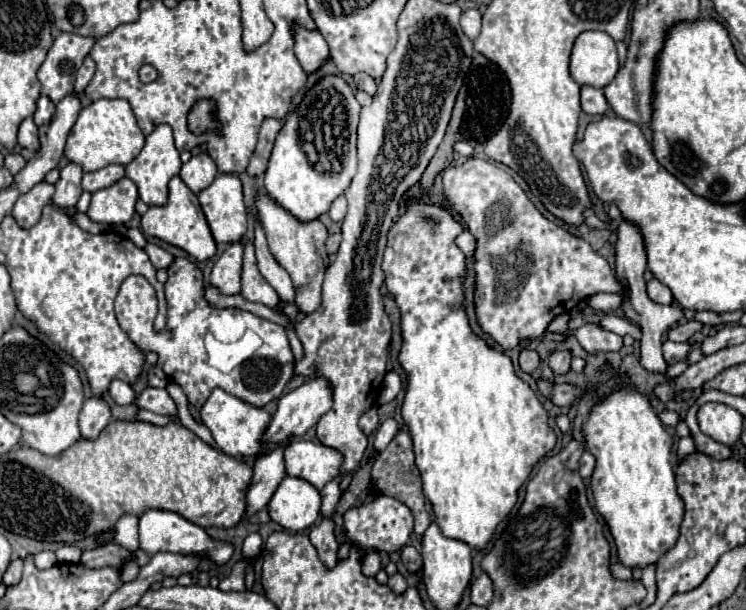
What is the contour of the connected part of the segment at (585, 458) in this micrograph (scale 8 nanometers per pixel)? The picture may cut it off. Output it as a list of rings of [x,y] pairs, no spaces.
[[[586,450],[586,452],[582,454],[582,458],[580,458],[580,476],[582,476],[582,478],[592,476],[592,472],[594,472],[594,464],[596,464],[594,456]]]

